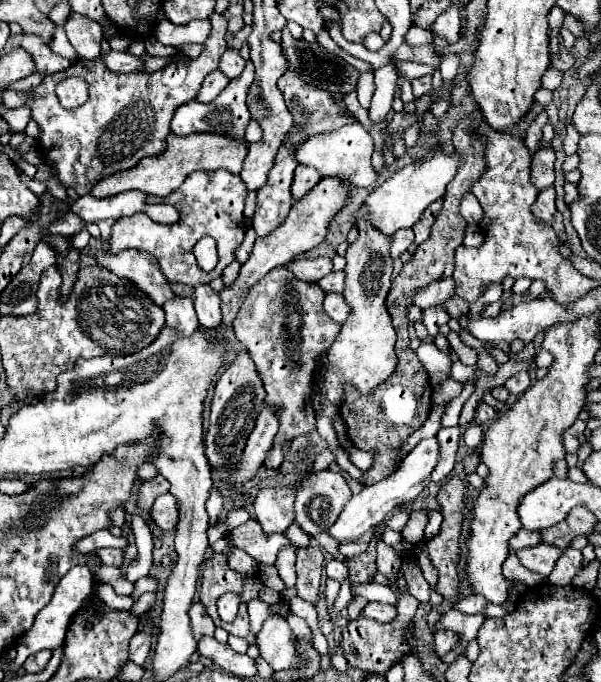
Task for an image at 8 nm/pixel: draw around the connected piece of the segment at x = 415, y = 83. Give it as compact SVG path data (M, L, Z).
M426 74L426 76L420 76L420 78L412 80L412 90L414 90L416 98L422 98L424 94L428 94L432 90L432 76Z

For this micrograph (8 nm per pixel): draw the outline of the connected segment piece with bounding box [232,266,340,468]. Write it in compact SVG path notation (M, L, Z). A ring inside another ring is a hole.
M278 266L248 290L238 316L232 322L236 338L248 348L264 382L266 400L280 406L280 430L264 460L266 468L278 468L282 464L282 444L286 440L316 428L312 402L308 400L312 394L316 358L332 346L340 332L340 326L326 316L322 302L324 292L320 288L296 280L286 266Z

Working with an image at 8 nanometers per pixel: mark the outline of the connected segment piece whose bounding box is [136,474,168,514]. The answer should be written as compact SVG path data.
M160 474L154 476L154 478L148 480L148 482L142 482L140 488L138 488L138 500L136 500L138 510L150 514L150 508L152 508L154 500L156 500L160 494L164 494L164 492L168 492L168 482L166 482L166 478L162 478Z

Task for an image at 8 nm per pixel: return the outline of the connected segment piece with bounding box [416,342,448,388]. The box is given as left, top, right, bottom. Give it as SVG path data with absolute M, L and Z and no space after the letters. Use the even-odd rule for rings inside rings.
M422 342L420 348L416 350L420 362L424 364L424 368L428 370L430 378L432 378L432 386L440 386L440 382L446 380L446 370L448 370L448 358L446 354L442 354L434 342Z

